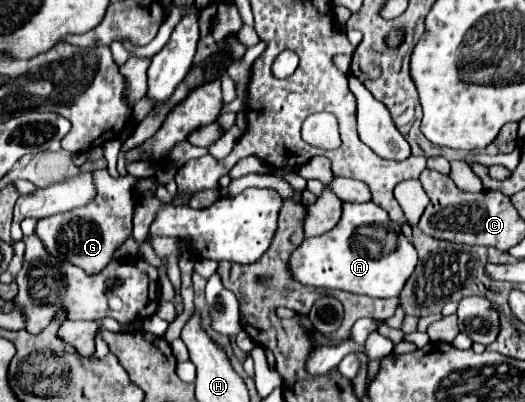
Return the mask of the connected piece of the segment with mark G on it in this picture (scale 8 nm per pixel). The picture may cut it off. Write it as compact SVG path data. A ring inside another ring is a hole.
M103 169L93 171L93 181L97 195L91 203L79 209L71 209L71 213L57 213L45 217L37 223L35 229L37 237L43 241L43 245L47 245L47 253L51 253L51 257L59 257L61 261L79 265L85 273L101 273L113 259L113 253L123 245L123 241L129 239L133 229L133 209L139 201L135 193L139 177L111 177L109 171Z

